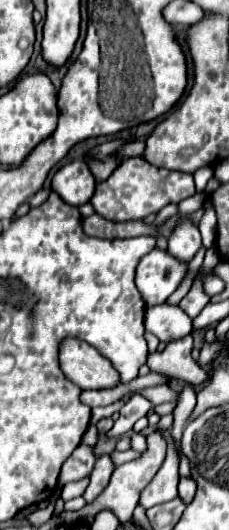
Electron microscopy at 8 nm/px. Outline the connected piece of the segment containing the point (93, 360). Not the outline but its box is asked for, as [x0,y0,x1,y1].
[60,340,120,390]

